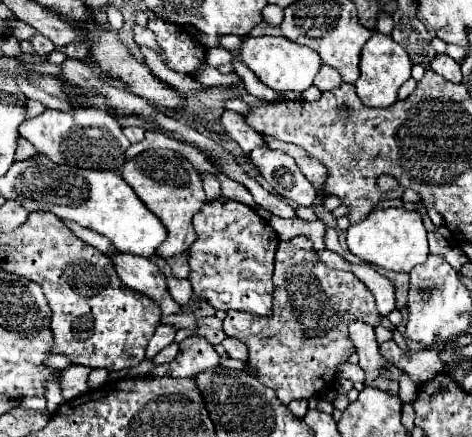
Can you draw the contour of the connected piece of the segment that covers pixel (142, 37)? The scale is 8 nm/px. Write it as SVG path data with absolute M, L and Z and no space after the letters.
M134 25L134 41L136 41L138 45L146 45L146 47L150 47L150 49L154 49L154 51L160 53L160 49L158 49L158 45L156 45L156 39L154 39L154 35L152 35L152 31L150 31L148 27Z

